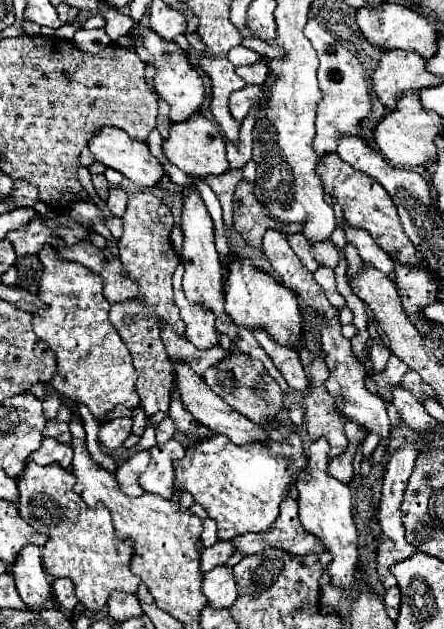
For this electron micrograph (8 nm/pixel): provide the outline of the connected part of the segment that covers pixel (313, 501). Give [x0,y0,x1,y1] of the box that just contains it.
[298,439,358,591]

